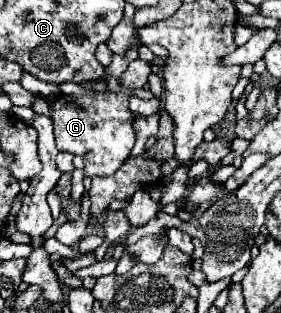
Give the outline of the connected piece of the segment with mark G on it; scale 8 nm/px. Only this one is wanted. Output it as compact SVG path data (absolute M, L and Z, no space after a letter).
M135 59L129 63L127 71L121 75L121 83L125 91L105 91L85 97L73 97L73 95L61 95L51 103L51 119L53 119L53 131L59 151L69 151L73 155L85 157L85 175L87 177L107 177L113 175L129 157L135 133L131 125L131 111L129 111L129 95L133 95L133 89L143 87L147 83L147 75L151 73L151 63L143 59Z

